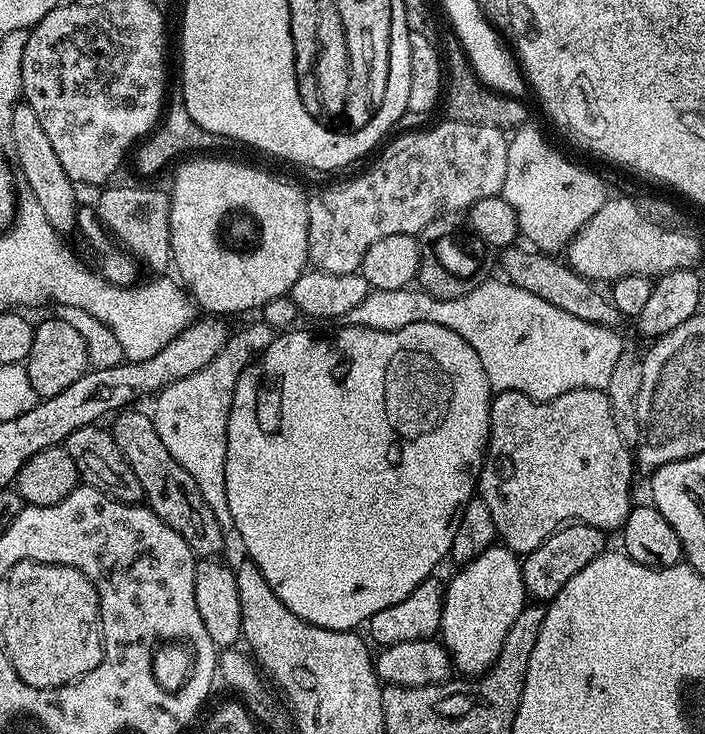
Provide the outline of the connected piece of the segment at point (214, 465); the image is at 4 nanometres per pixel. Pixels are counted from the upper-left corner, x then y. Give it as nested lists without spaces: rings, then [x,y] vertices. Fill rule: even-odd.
[[[207,365],[178,383],[164,388],[157,398],[154,419],[158,436],[170,451],[170,456],[204,488],[226,488],[226,434],[235,390],[224,388],[224,408],[216,408],[216,368]]]

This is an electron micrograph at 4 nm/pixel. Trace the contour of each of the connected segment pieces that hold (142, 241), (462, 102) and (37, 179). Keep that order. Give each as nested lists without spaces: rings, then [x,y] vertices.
[[[120,184],[117,188],[105,187],[100,197],[94,201],[94,207],[99,223],[110,233],[111,239],[119,244],[131,259],[144,264],[152,274],[160,274],[164,267],[172,264],[172,239],[170,238],[170,206],[172,201],[169,193],[160,188],[135,188],[132,184]]]
[[[454,36],[448,38],[446,46],[444,45],[448,81],[444,96],[445,117],[452,121],[464,122],[466,125],[494,126],[505,132],[512,132],[523,127],[529,121],[525,103],[521,99],[501,96],[479,82],[458,39]]]
[[[19,103],[12,112],[10,118],[10,138],[16,152],[15,163],[18,165],[18,172],[24,175],[23,183],[32,191],[34,198],[38,198],[38,206],[46,213],[50,226],[54,226],[57,232],[68,234],[68,231],[78,220],[78,208],[76,212],[76,191],[77,185],[62,170],[62,162],[58,162],[58,154],[54,154],[54,146],[50,146],[50,137],[46,130],[42,130],[42,122],[38,122],[38,114],[30,110],[26,103]]]

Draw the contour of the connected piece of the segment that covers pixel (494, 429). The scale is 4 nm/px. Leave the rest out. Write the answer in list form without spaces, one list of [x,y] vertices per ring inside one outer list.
[[[579,388],[570,390],[553,400],[535,400],[526,394],[517,392],[496,392],[492,397],[492,409],[490,410],[490,434],[488,435],[488,450],[484,453],[484,465],[480,471],[478,481],[479,499],[490,506],[490,515],[494,518],[497,537],[502,541],[503,547],[517,554],[532,552],[557,528],[569,523],[589,524],[595,528],[601,528],[605,534],[623,529],[626,518],[634,507],[632,501],[632,472],[634,473],[634,456],[629,445],[624,443],[622,434],[618,434],[618,426],[614,426],[614,414],[610,410],[607,391],[598,388]]]

